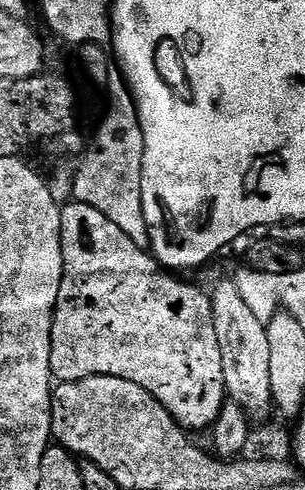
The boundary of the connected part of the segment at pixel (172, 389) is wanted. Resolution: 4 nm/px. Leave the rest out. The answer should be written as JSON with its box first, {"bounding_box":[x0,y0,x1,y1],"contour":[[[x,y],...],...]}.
{"bounding_box":[51,202,227,433],"contour":[[[76,202],[66,203],[61,210],[61,245],[63,246],[63,282],[59,286],[59,298],[57,308],[53,312],[53,341],[51,342],[51,370],[58,381],[67,383],[79,383],[80,380],[95,378],[96,376],[110,376],[111,378],[123,378],[128,382],[135,382],[143,386],[148,394],[153,395],[158,402],[173,416],[175,422],[190,433],[212,429],[213,424],[219,418],[223,406],[227,403],[227,393],[223,382],[223,358],[219,350],[219,338],[215,334],[215,314],[213,302],[208,291],[196,288],[193,284],[184,284],[184,279],[178,278],[174,273],[164,269],[146,249],[140,248],[111,218],[99,214],[86,204]]]}

